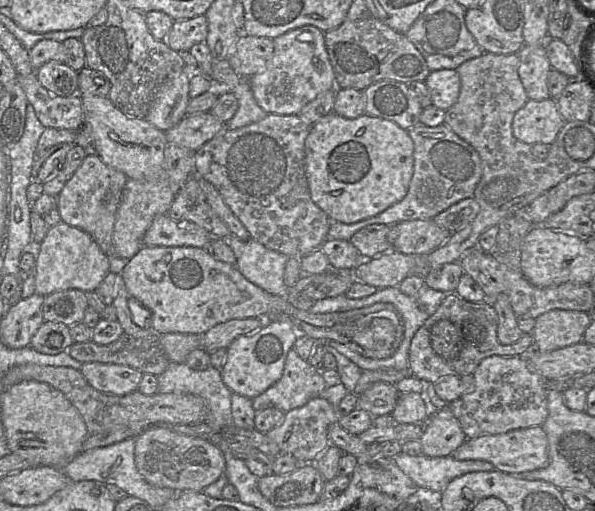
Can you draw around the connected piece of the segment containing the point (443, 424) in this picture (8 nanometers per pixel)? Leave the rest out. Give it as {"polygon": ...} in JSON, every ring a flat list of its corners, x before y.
{"polygon":[[449,405,438,410,424,424,420,439,423,455,428,457,451,456,467,439]]}

